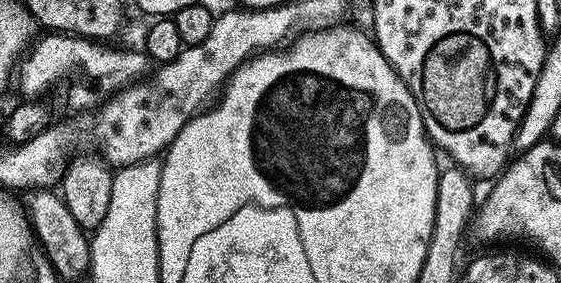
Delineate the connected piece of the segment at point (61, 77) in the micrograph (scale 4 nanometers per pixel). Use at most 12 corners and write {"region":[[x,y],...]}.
{"region":[[64,33],[39,37],[16,86],[42,100],[73,74],[113,96],[143,81],[145,52]]}

